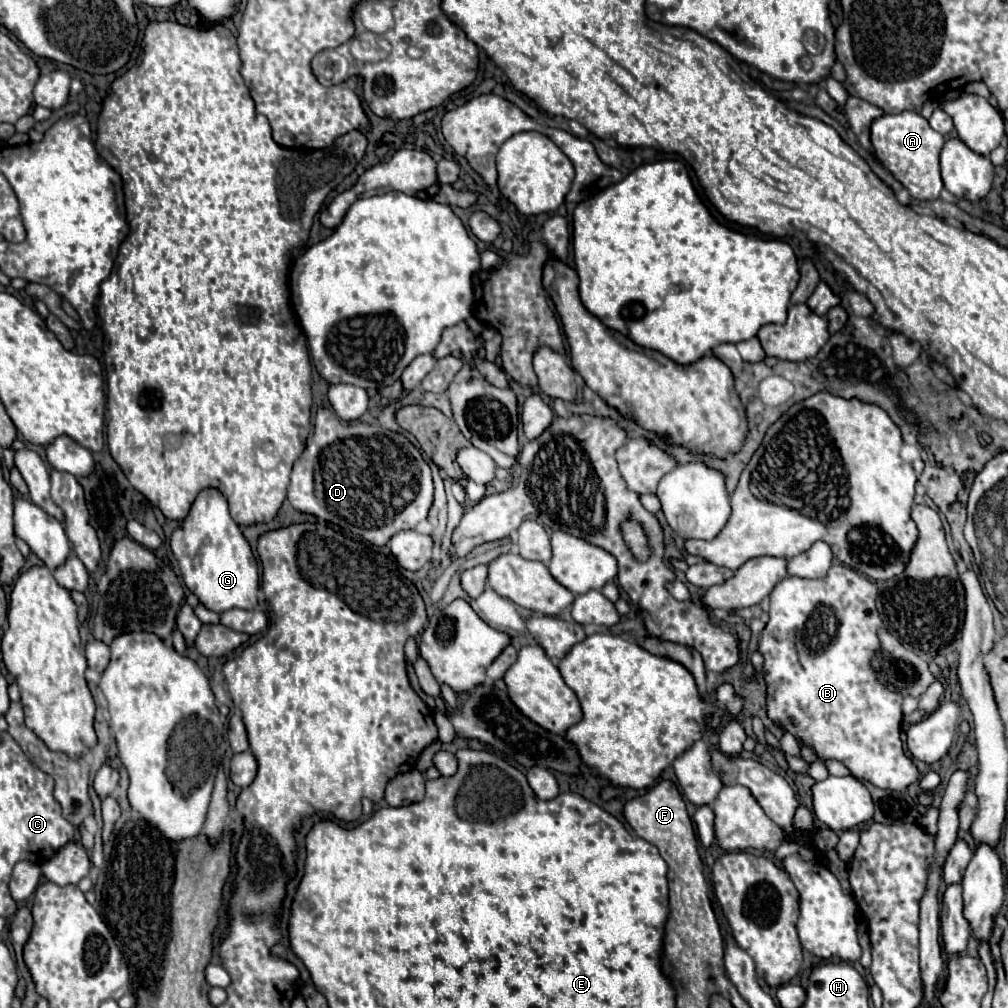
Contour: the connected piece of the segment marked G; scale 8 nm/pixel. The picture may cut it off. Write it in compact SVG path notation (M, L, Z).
M206 488L198 494L186 520L170 538L174 558L178 562L186 588L212 612L230 608L254 610L258 606L258 566L256 558L242 536L240 526L228 514L228 502L216 488Z

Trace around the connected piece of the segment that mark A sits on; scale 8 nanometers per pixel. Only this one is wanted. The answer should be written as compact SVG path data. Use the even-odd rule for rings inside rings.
M900 112L900 114L884 114L872 124L872 146L878 162L886 166L896 180L910 190L916 200L936 200L942 192L940 164L938 156L946 142L942 134L930 128L928 120L924 120L918 112Z

